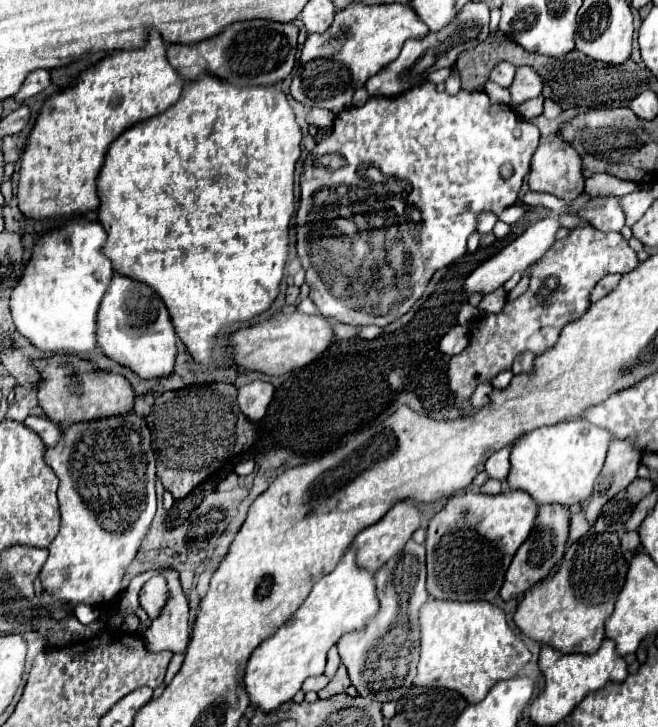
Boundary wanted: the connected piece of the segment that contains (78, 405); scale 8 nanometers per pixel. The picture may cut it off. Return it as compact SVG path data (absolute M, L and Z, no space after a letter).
M50 356L42 360L32 360L32 364L40 372L40 386L36 390L38 404L44 414L60 428L74 422L116 416L128 412L134 404L134 390L122 374L102 372L86 358L70 356L70 360L62 360L62 356Z

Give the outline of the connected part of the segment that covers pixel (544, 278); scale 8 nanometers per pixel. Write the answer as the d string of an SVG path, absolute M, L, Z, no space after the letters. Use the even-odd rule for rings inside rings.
M576 226L576 228L570 230L570 234L564 240L556 240L554 246L550 248L548 256L542 258L538 264L534 264L528 290L522 296L518 296L512 304L506 304L506 308L500 314L480 318L478 324L472 326L470 344L466 346L466 350L450 358L448 378L450 378L450 390L454 394L454 402L456 404L470 404L468 398L472 396L474 388L480 382L490 382L498 372L510 370L516 354L520 354L524 350L530 350L538 356L544 350L552 348L554 342L558 340L564 324L580 318L588 310L590 292L596 286L596 282L600 278L604 278L606 274L626 274L636 264L638 264L636 252L628 246L628 240L624 240L620 232L600 232L592 226Z

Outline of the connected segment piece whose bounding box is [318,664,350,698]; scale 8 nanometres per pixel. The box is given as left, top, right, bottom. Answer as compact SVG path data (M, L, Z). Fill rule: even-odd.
M340 664L340 668L338 668L336 676L330 680L330 684L328 684L326 688L322 688L322 690L318 692L318 696L320 696L320 698L330 698L330 696L334 696L334 694L346 692L346 688L348 688L348 686L350 686L350 678L348 678L346 666L344 666L344 664Z

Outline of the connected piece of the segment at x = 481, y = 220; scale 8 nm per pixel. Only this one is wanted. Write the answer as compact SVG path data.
M482 212L482 216L478 216L478 232L480 234L488 234L488 232L492 232L492 228L494 228L494 224L496 224L496 216L490 212Z

